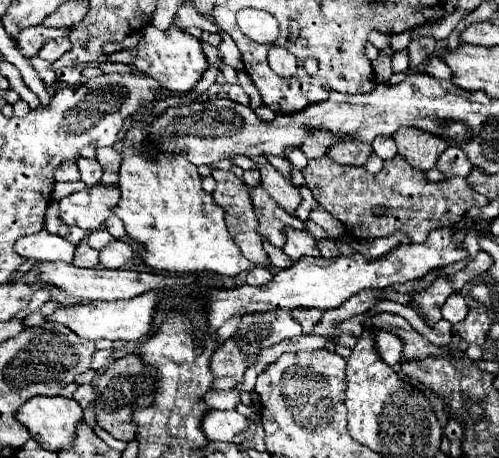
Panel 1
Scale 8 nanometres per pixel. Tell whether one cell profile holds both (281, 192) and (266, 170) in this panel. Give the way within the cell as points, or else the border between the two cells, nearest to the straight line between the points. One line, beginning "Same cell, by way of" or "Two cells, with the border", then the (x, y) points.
Same cell, by way of (272, 182)

